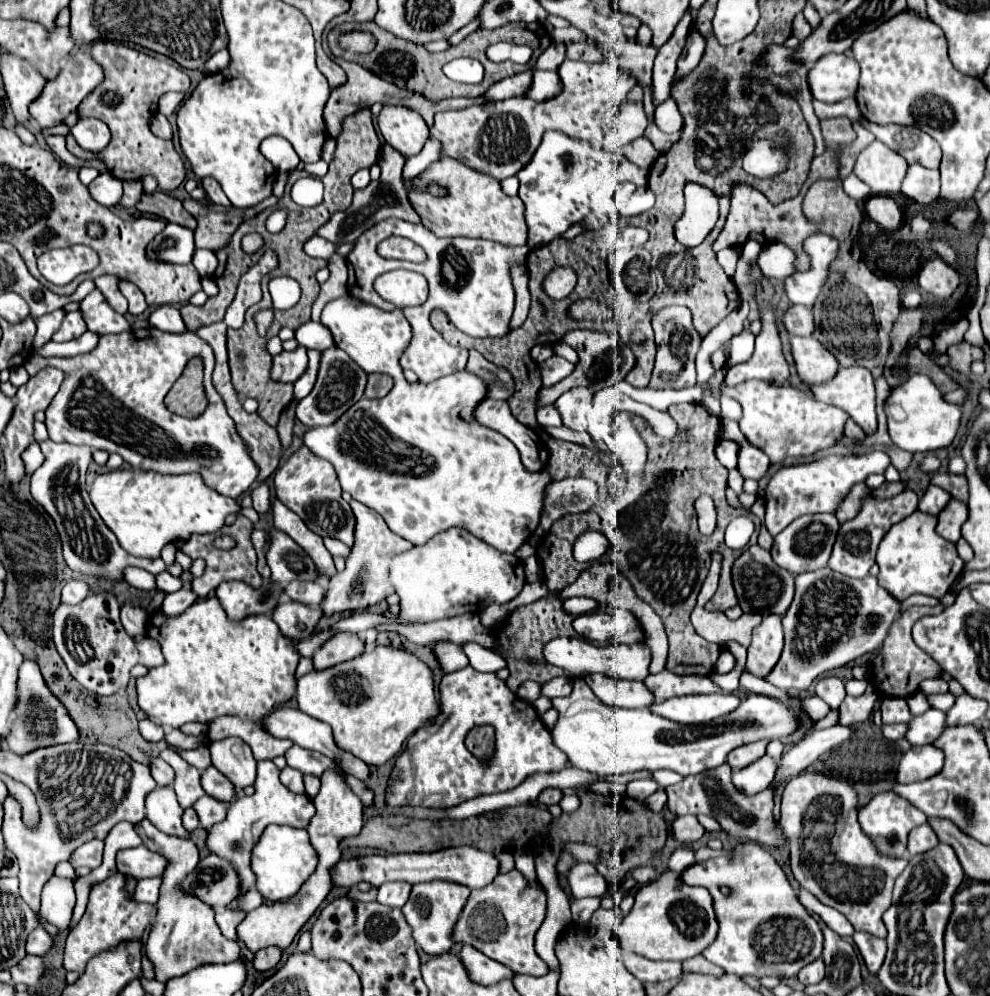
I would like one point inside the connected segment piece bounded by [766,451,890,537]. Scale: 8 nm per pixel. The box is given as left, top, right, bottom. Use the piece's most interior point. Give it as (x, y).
(816, 487)

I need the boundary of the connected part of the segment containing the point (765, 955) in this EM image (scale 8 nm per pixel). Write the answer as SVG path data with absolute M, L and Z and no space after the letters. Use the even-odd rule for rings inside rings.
M744 841L738 843L732 849L732 857L714 857L708 859L704 863L694 863L692 867L688 867L682 875L682 881L688 885L702 885L710 891L712 899L714 899L714 911L718 917L718 937L714 939L712 945L708 945L708 949L702 951L702 955L712 961L714 965L722 967L726 973L736 973L736 975L756 975L756 971L766 973L766 975L774 975L774 977L782 977L788 979L792 975L796 975L804 965L816 961L822 957L822 929L818 925L818 921L806 911L806 907L798 901L794 887L788 883L782 867L776 863L776 859L772 857L772 853L754 841ZM726 885L732 889L732 893L726 897L720 893L720 887Z

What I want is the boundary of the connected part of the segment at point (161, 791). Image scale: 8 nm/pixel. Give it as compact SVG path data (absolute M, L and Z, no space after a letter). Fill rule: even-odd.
M170 785L156 787L146 797L146 819L168 835L186 837L188 831L182 829L182 807L176 801L174 789Z

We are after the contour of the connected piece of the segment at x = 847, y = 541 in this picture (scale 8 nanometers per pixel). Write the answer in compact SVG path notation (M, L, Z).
M906 489L900 495L890 497L890 499L866 497L862 501L862 509L858 511L858 515L854 519L850 519L850 521L840 525L840 533L836 535L836 543L834 543L828 567L832 571L842 573L842 575L848 575L848 577L854 577L854 579L864 579L868 575L870 567L874 565L878 543L884 537L884 533L894 523L898 523L904 517L908 517L916 507L918 507L918 495L912 489Z

